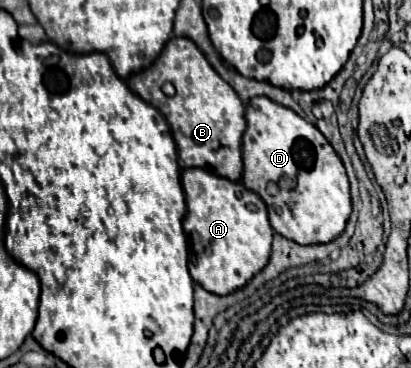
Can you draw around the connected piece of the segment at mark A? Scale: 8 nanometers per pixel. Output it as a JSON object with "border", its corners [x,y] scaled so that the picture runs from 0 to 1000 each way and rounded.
{"border":[[[448,457],[438,489],[448,505],[453,565],[457,565],[448,592],[448,630],[462,663],[462,696],[457,696],[462,750],[477,766],[487,766],[501,788],[516,788],[516,799],[560,799],[589,783],[623,739],[633,739],[652,717],[657,701],[667,625],[652,603],[647,554],[623,522],[603,516],[594,500],[564,495],[491,457]]]}

